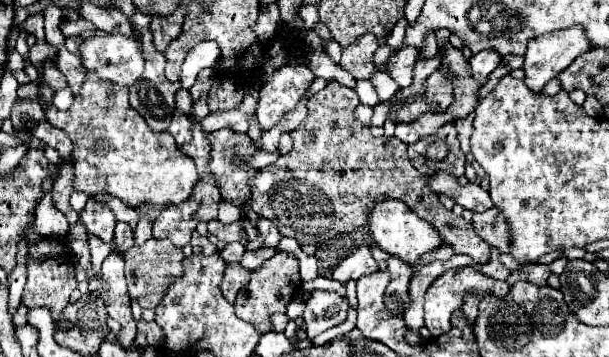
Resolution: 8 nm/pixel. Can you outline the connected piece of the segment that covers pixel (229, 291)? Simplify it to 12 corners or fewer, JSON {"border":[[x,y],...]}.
{"border":[[227,265],[221,293],[235,301],[247,285],[251,271],[241,265]]}

